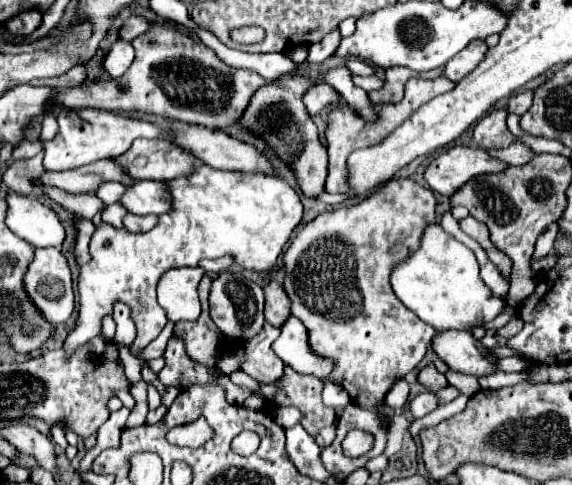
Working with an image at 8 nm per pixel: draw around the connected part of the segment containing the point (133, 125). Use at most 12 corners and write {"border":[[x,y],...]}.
{"border":[[92,111],[58,113],[42,141],[48,171],[118,157],[136,137],[158,139],[152,123]]}

